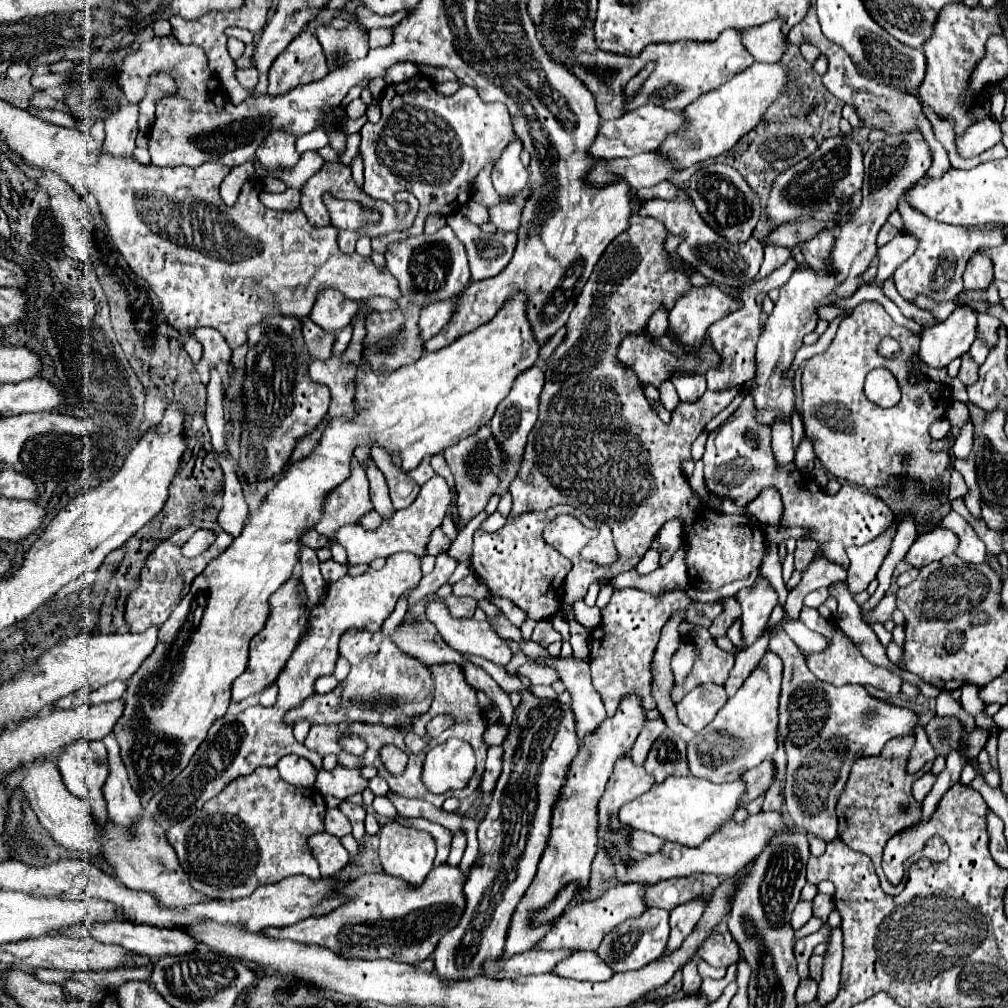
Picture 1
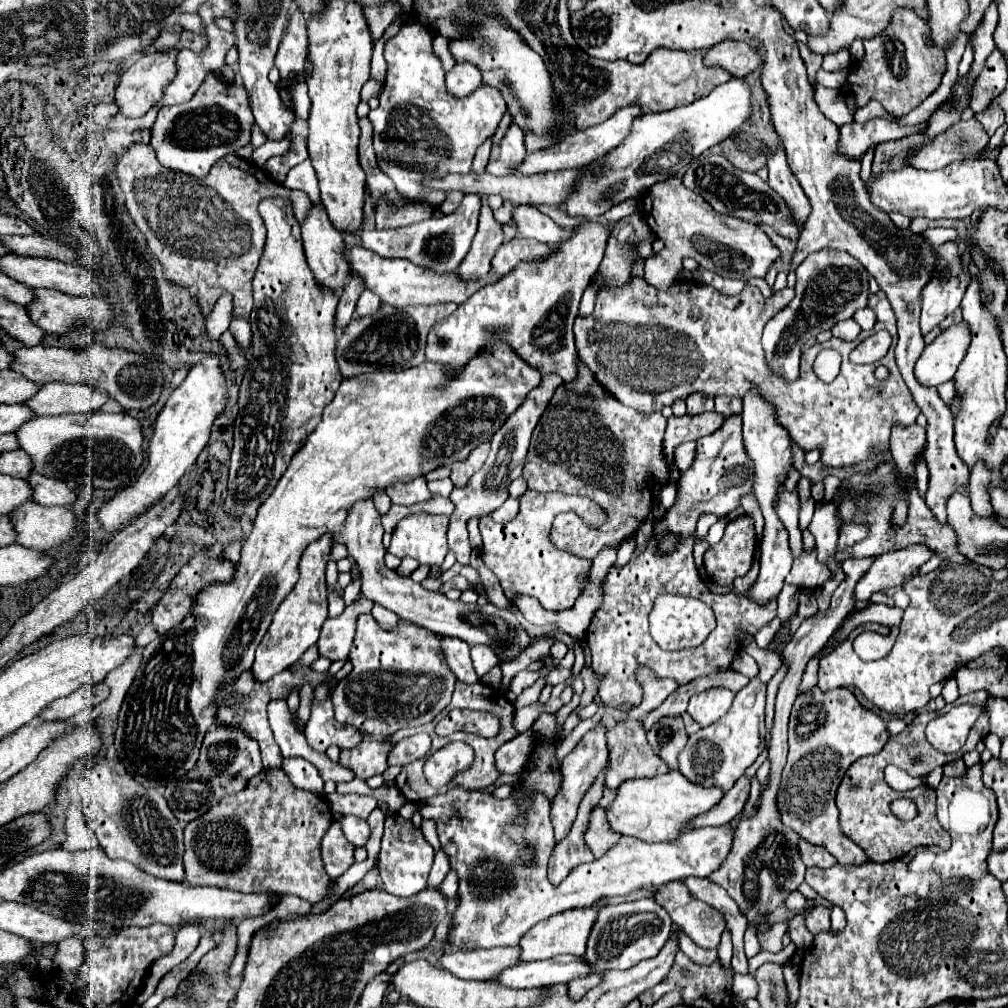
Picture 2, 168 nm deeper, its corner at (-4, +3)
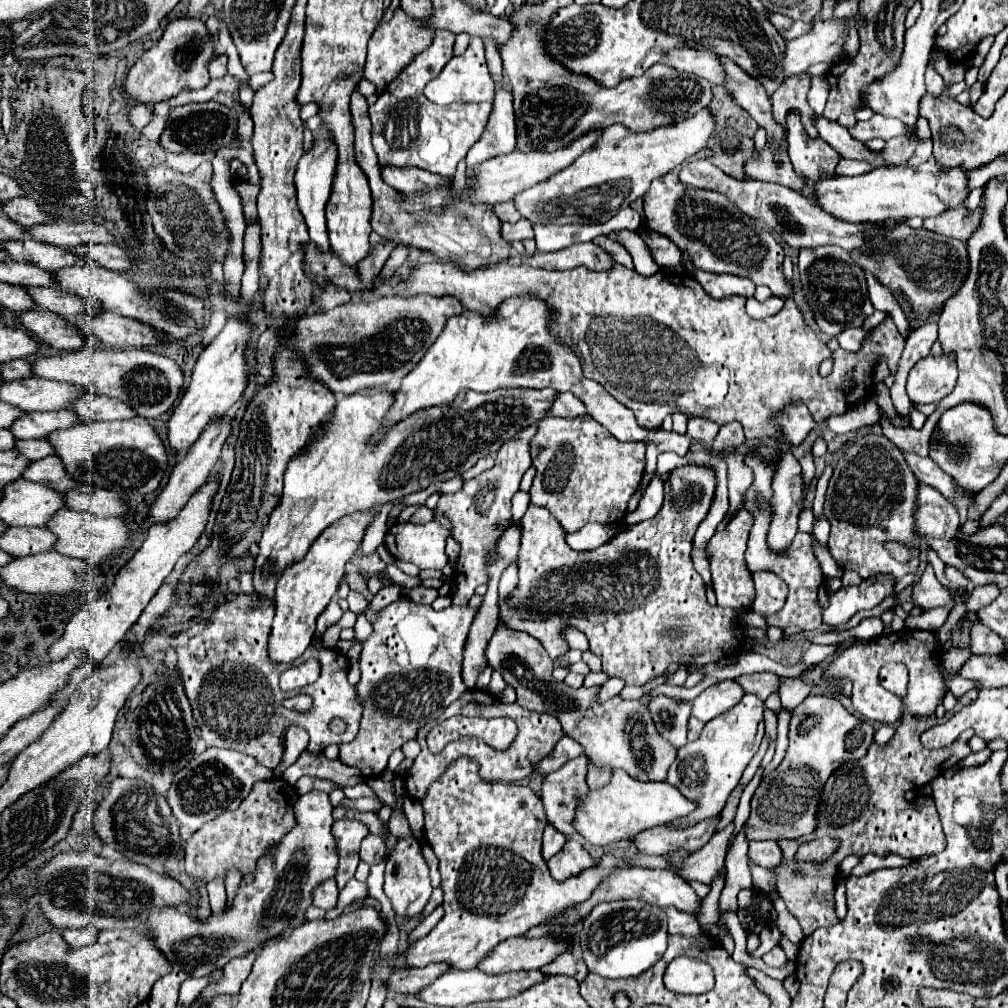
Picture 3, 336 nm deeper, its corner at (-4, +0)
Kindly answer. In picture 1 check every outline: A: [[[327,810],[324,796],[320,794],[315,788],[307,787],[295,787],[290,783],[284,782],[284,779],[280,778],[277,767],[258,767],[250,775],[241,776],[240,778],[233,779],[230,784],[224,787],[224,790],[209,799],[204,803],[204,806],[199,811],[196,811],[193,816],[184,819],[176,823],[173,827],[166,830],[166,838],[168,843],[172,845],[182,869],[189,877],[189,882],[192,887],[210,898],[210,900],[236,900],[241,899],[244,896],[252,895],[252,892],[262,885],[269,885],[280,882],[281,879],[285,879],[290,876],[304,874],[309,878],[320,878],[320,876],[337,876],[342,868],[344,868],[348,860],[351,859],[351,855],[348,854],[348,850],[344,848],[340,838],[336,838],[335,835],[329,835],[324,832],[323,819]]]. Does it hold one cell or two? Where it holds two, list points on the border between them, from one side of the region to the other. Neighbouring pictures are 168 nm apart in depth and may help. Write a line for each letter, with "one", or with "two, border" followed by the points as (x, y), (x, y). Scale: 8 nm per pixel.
A: two, border (323, 832), (312, 833), (305, 840), (306, 848), (317, 862), (321, 875)

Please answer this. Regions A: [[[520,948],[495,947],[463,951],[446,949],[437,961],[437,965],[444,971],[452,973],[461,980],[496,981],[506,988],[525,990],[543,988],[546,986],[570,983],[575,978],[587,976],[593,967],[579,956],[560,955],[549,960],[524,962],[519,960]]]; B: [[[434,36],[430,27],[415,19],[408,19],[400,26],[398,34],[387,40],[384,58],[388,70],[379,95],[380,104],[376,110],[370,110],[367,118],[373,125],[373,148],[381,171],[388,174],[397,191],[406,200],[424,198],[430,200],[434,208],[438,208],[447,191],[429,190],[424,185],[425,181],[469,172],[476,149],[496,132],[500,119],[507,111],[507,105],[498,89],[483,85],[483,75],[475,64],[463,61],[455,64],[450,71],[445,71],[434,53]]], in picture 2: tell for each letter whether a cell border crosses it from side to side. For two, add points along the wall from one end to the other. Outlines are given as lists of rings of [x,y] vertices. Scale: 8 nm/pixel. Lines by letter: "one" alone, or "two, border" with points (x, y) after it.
A: two, border (521, 961), (503, 969), (493, 980)
B: two, border (445, 71), (444, 86), (455, 97), (469, 95), (477, 87), (483, 86)

